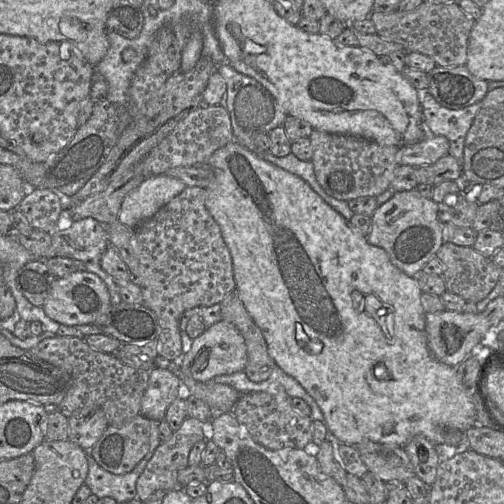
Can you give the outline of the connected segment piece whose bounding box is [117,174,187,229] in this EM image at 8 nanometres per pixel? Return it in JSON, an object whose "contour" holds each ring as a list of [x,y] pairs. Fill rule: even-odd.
{"contour":[[[165,174],[149,176],[125,196],[117,219],[135,229],[186,187],[183,181]]]}

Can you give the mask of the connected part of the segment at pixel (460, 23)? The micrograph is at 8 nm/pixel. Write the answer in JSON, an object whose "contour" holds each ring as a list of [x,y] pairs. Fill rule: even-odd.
{"contour":[[[423,3],[410,12],[372,12],[370,20],[376,34],[384,40],[402,45],[407,53],[418,52],[429,56],[443,67],[463,66],[467,62],[469,37],[475,21],[458,3]]]}

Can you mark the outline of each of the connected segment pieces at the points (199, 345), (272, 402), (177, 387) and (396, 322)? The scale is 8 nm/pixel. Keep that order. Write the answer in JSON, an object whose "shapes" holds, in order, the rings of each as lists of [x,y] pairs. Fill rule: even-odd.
{"shapes":[[[[221,320],[192,341],[190,350],[183,356],[181,371],[195,381],[207,382],[216,376],[243,371],[246,363],[247,348],[242,334],[234,325]]],[[[285,392],[242,393],[232,409],[232,414],[247,428],[255,442],[269,450],[304,449],[312,439],[312,419],[309,416],[299,416],[291,406],[291,397]]],[[[157,367],[149,373],[149,381],[142,397],[140,414],[151,421],[164,419],[167,408],[178,397],[186,400],[188,388],[168,368]]],[[[232,140],[216,150],[207,161],[213,178],[205,188],[206,206],[218,224],[230,252],[235,286],[239,296],[260,328],[270,355],[283,371],[295,378],[321,409],[327,429],[341,443],[354,446],[361,442],[377,442],[403,446],[416,435],[423,435],[435,446],[456,446],[457,453],[469,449],[466,431],[476,426],[472,391],[463,384],[456,367],[437,361],[427,345],[426,313],[422,307],[417,277],[410,277],[393,265],[386,251],[371,245],[341,214],[328,205],[302,178],[275,166]]]]}

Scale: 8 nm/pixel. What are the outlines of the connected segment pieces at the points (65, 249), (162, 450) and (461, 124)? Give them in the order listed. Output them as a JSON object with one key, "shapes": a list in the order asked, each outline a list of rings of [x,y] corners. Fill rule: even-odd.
{"shapes":[[[[93,217],[73,222],[64,230],[51,234],[50,257],[68,257],[80,260],[86,270],[98,275],[106,284],[112,305],[122,300],[119,287],[100,265],[101,256],[110,245],[106,225]]],[[[187,416],[179,429],[173,432],[171,438],[168,441],[161,443],[156,448],[154,455],[137,480],[137,499],[146,502],[157,490],[164,490],[167,492],[172,490],[185,491],[186,488],[179,484],[177,475],[180,470],[188,466],[188,456],[194,444],[204,439],[202,425],[203,422],[200,420]]],[[[418,90],[419,101],[423,110],[424,119],[424,135],[425,138],[433,138],[435,136],[444,136],[449,141],[449,154],[456,158],[462,166],[463,173],[463,159],[464,159],[464,145],[466,135],[481,108],[481,102],[472,104],[466,108],[459,110],[448,109],[439,104],[435,98],[428,92],[428,90]]]]}

